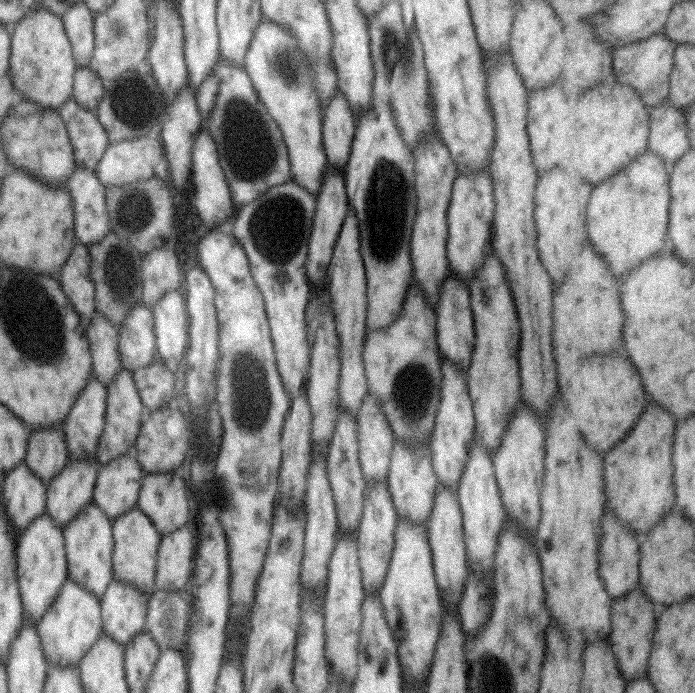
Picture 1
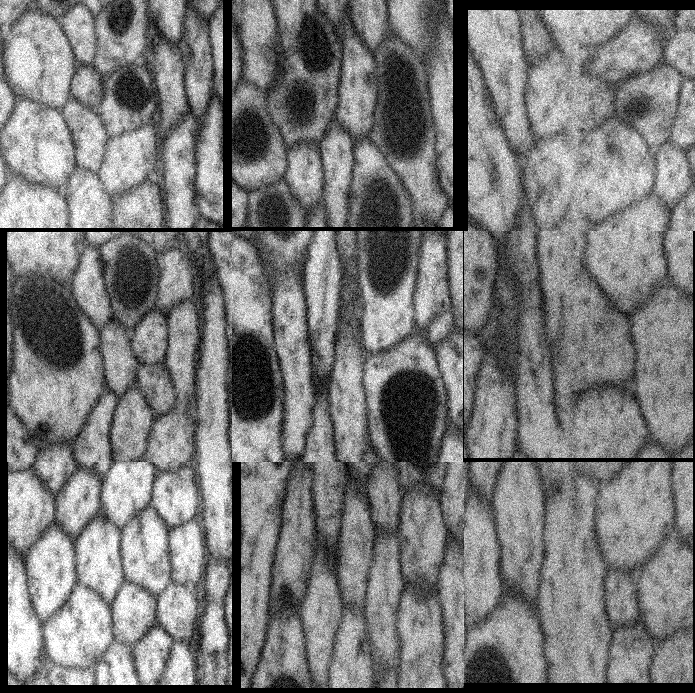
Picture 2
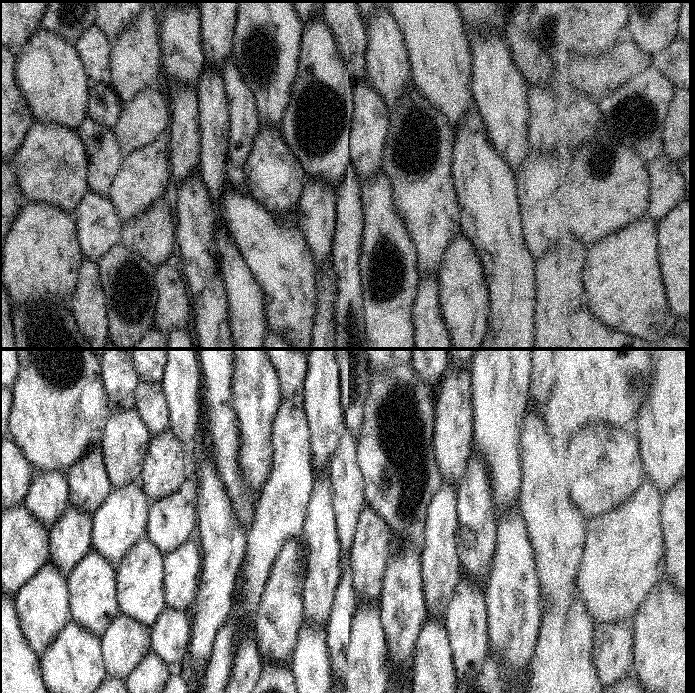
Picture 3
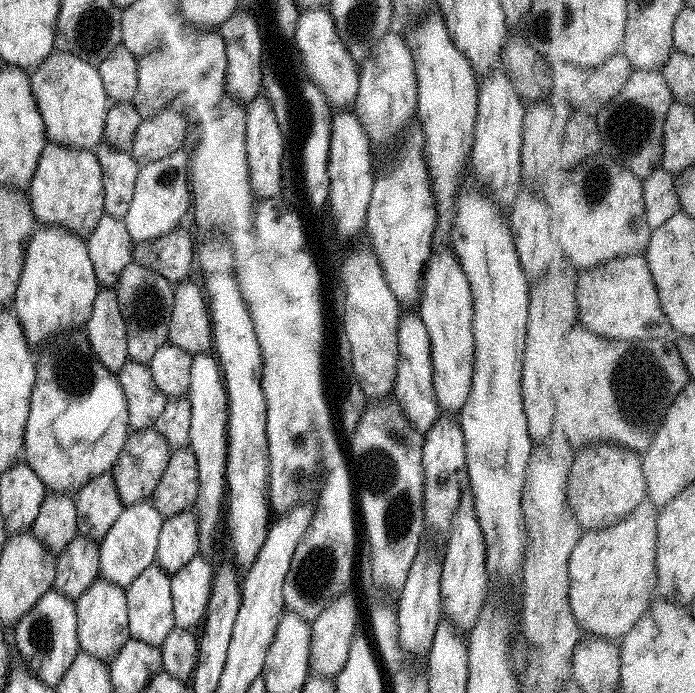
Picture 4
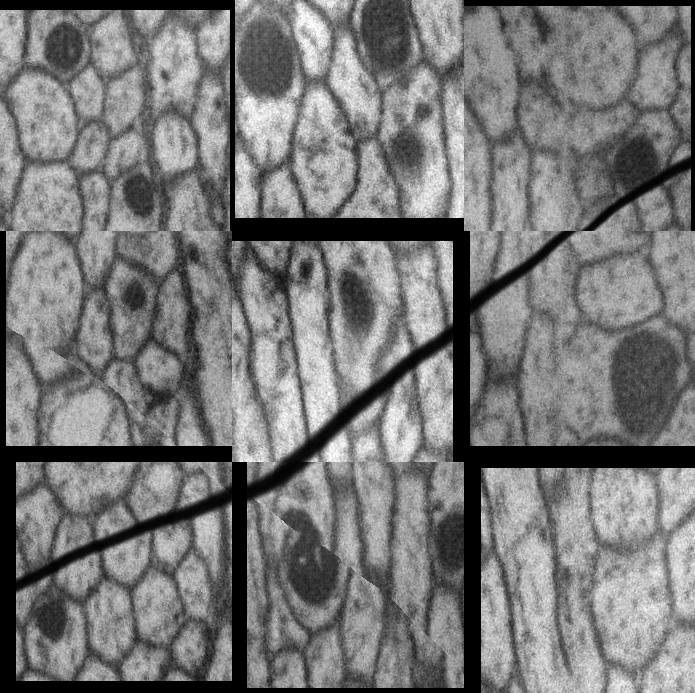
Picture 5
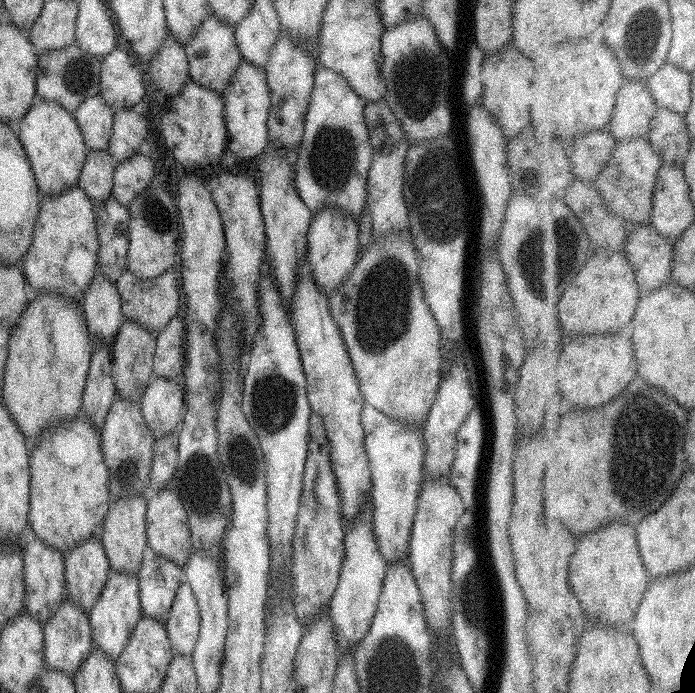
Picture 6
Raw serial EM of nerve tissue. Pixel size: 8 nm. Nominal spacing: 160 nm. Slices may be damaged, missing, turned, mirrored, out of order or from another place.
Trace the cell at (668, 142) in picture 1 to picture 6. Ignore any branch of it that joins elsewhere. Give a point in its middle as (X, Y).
(652, 253)

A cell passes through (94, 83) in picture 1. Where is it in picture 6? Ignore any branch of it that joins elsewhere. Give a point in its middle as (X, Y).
(96, 178)

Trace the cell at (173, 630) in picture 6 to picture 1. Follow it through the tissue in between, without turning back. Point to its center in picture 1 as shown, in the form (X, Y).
(174, 566)

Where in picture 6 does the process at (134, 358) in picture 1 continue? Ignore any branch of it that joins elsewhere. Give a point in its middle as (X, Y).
(163, 404)

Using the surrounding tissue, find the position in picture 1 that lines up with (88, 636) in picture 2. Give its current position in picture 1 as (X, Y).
(78, 655)

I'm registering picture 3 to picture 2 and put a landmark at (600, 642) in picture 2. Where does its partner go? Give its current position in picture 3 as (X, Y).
(592, 656)

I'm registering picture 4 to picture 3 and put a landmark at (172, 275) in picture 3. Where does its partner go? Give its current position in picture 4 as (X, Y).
(187, 277)

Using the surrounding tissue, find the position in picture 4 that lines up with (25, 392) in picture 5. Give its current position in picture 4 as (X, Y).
(19, 397)

